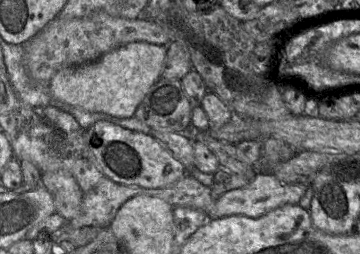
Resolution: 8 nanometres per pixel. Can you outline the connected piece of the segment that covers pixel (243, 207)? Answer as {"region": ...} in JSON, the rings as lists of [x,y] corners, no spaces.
{"region":[[[257,172],[254,178],[243,188],[231,190],[215,199],[206,212],[208,219],[217,219],[227,216],[246,216],[258,218],[285,204],[298,204],[309,209],[314,191],[309,185],[287,184],[278,180],[272,173]]]}

